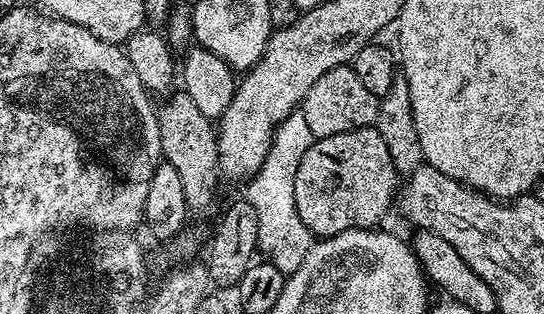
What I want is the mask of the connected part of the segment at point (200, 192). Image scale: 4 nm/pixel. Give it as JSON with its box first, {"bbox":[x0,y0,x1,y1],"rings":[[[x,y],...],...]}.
{"bbox":[157,90,220,212],"rings":[[[175,90],[166,100],[168,101],[163,107],[157,108],[162,159],[170,163],[180,176],[187,208],[191,212],[206,211],[213,205],[214,198],[218,195],[218,183],[220,184],[218,132],[215,124],[204,117],[204,113],[200,113],[186,91]]]}

